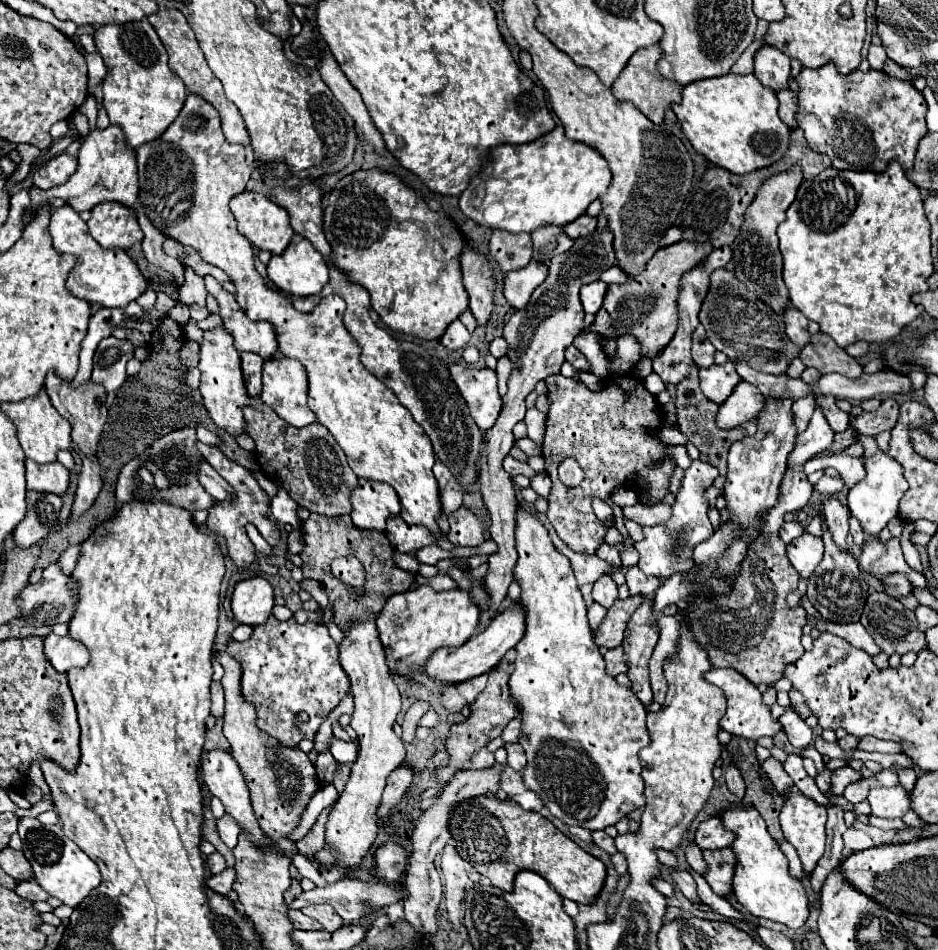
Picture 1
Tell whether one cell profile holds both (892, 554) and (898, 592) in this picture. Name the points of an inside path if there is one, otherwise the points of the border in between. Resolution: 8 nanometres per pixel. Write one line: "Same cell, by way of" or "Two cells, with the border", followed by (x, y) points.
Two cells, with the border (880, 579), (884, 576), (890, 575), (891, 573), (904, 573), (909, 576), (909, 579), (911, 580), (913, 587)

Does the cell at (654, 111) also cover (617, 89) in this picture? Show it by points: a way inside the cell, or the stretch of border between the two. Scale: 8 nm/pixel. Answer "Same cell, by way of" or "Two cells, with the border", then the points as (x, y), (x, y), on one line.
Same cell, by way of (641, 94)

